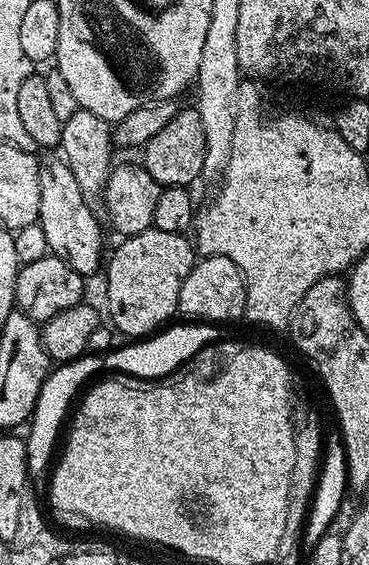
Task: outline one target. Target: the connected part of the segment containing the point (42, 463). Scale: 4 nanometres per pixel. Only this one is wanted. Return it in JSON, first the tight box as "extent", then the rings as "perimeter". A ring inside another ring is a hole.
{"extent":[25,353,104,488],"perimeter":[[[84,353],[80,355],[78,359],[71,359],[68,363],[58,364],[58,366],[48,374],[47,380],[41,385],[41,393],[37,397],[35,412],[31,414],[29,420],[31,432],[25,435],[25,442],[27,444],[27,477],[32,488],[46,488],[48,486],[49,472],[52,470],[53,460],[56,458],[57,448],[61,443],[61,432],[68,422],[69,412],[73,407],[73,400],[103,370],[104,356],[102,354]]]}

